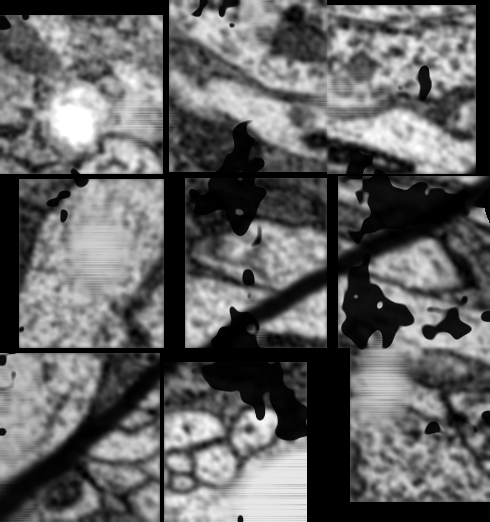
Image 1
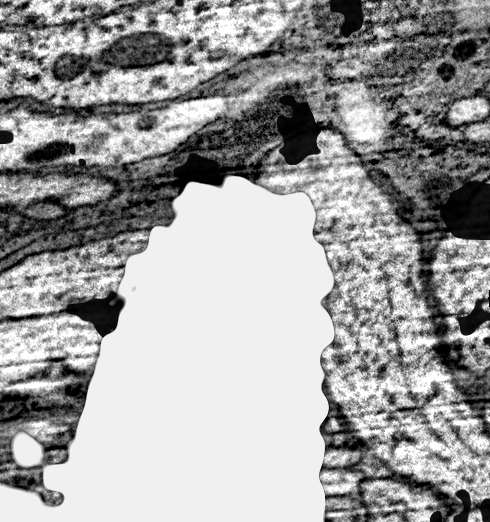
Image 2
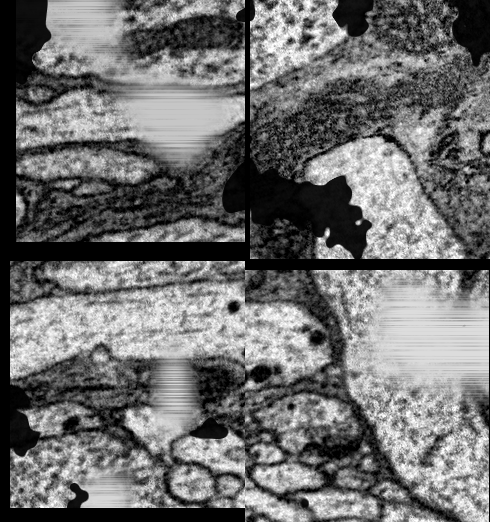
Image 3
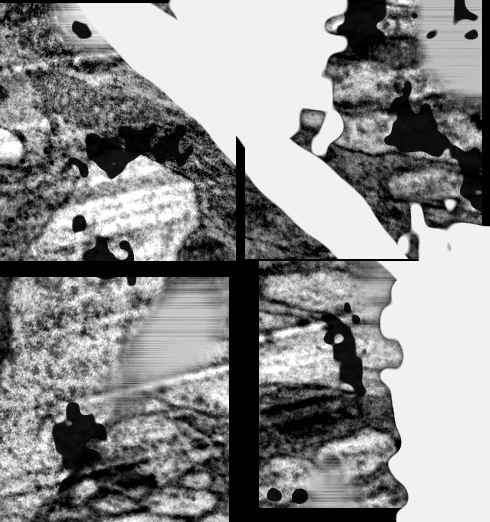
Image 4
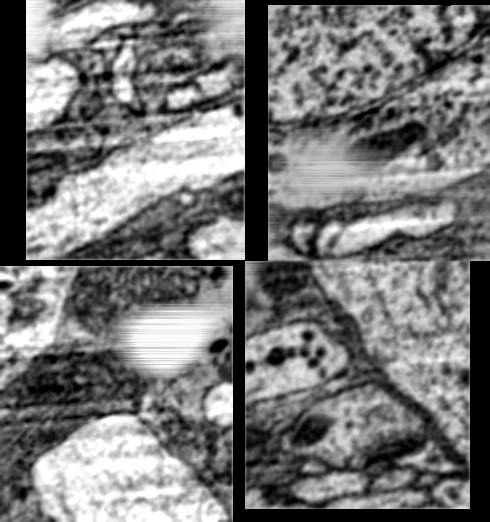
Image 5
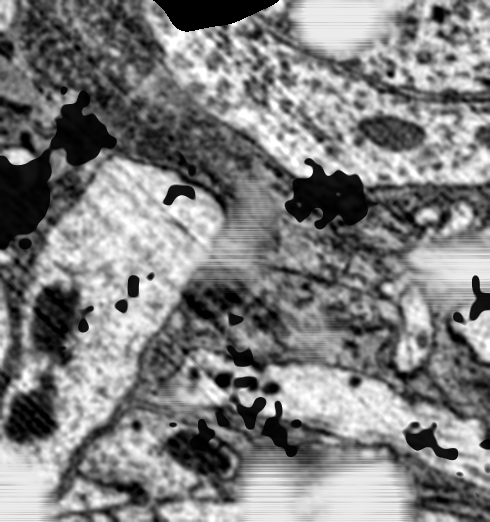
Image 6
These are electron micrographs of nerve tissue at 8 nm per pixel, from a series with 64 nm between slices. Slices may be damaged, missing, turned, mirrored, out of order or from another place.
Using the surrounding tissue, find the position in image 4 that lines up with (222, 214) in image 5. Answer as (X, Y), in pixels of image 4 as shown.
(367, 422)

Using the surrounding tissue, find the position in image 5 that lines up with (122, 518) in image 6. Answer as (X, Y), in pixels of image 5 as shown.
(393, 486)

